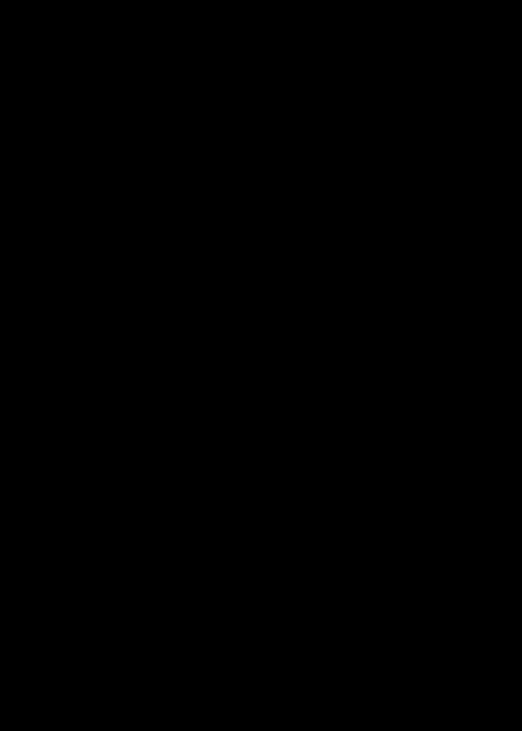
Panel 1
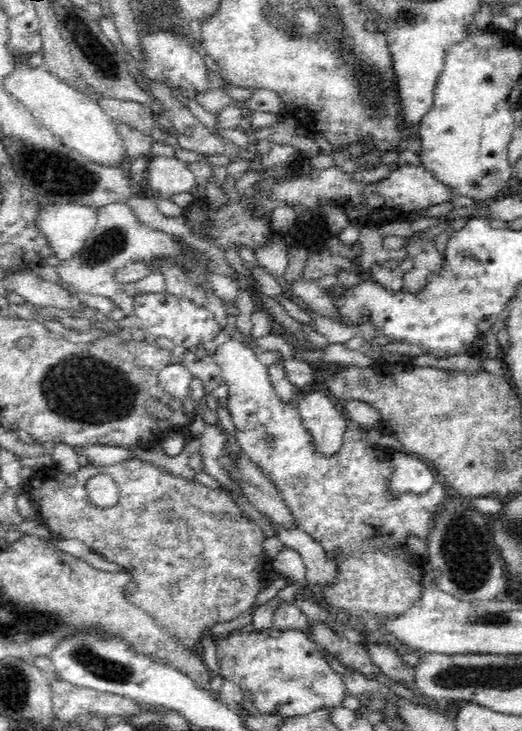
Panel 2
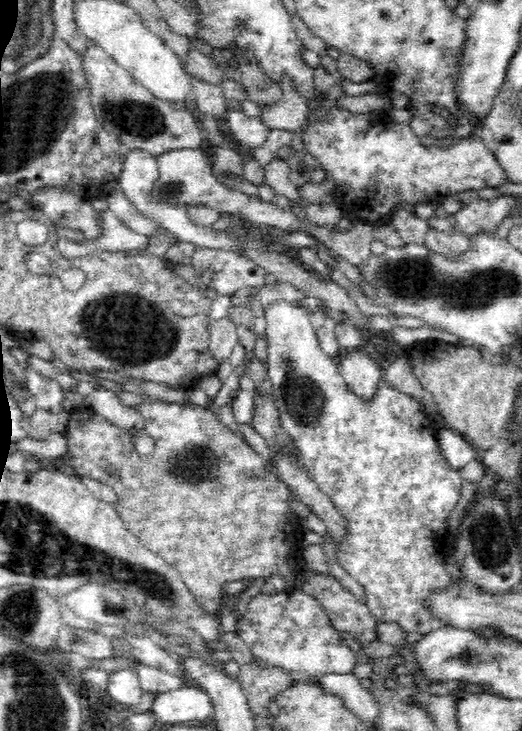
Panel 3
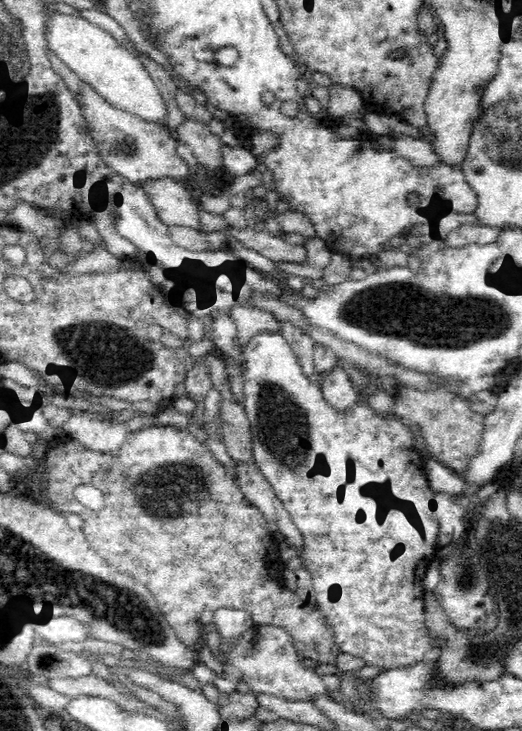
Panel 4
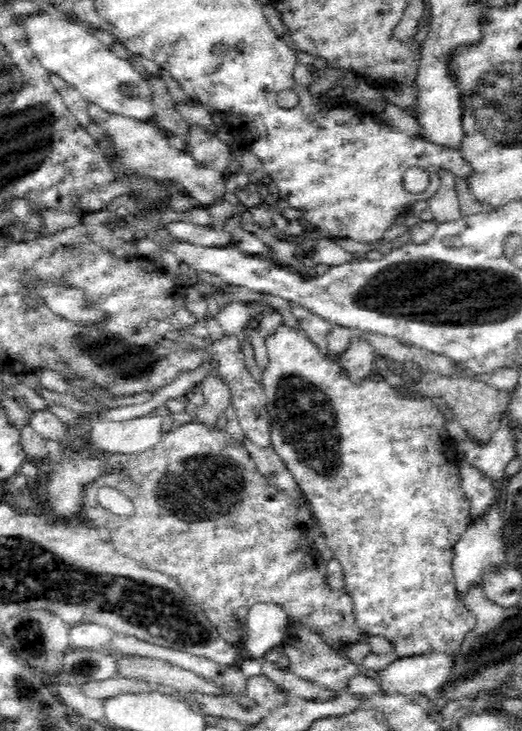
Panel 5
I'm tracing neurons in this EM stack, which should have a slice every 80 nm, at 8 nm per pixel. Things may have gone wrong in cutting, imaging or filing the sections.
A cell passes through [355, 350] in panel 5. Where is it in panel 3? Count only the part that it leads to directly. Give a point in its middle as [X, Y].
[361, 374]

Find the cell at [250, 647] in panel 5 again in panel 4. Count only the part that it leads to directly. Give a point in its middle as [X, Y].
[229, 622]

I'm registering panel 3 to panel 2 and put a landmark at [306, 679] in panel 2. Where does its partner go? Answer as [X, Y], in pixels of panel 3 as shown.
[316, 642]

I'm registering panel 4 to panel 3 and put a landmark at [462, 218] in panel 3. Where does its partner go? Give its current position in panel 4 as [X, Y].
[444, 248]

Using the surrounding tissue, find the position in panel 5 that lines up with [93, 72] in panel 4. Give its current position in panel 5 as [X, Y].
[87, 77]

